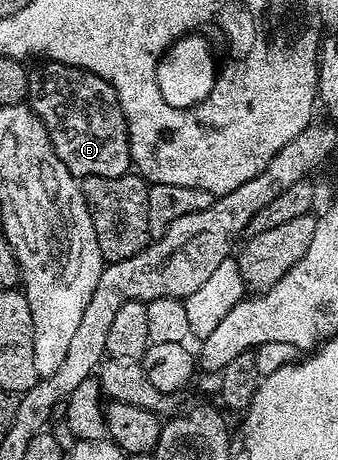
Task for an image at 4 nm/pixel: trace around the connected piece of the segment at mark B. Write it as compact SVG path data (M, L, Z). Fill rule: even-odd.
M43 61L36 71L32 70L27 76L27 97L26 102L29 104L31 111L41 121L41 125L45 125L45 129L49 133L49 141L53 141L53 149L57 153L57 157L61 157L61 161L65 165L65 169L69 169L69 173L73 173L76 179L82 181L88 179L90 175L93 177L121 177L128 174L132 170L131 162L131 146L129 145L129 133L127 132L127 122L125 121L125 113L119 104L119 98L114 89L106 83L101 77L97 77L91 71L86 71L80 67L73 65L65 65L64 63L52 63Z

